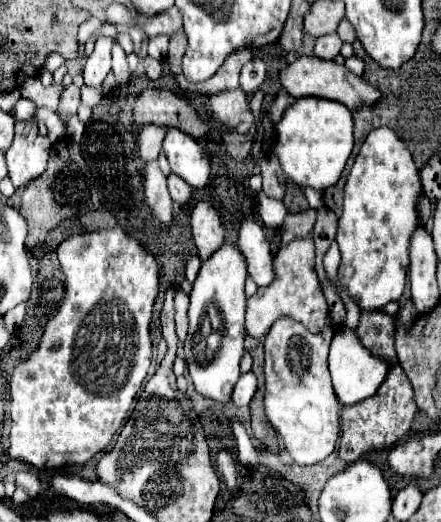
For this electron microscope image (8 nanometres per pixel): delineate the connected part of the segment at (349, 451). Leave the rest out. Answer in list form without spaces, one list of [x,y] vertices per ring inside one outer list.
[[[395,362],[381,384],[379,392],[373,398],[367,398],[359,404],[347,406],[341,410],[341,442],[339,442],[339,458],[345,462],[357,460],[363,454],[379,448],[389,448],[397,440],[401,440],[411,428],[411,420],[417,412],[417,404],[413,398],[411,382],[407,380],[403,368]]]

